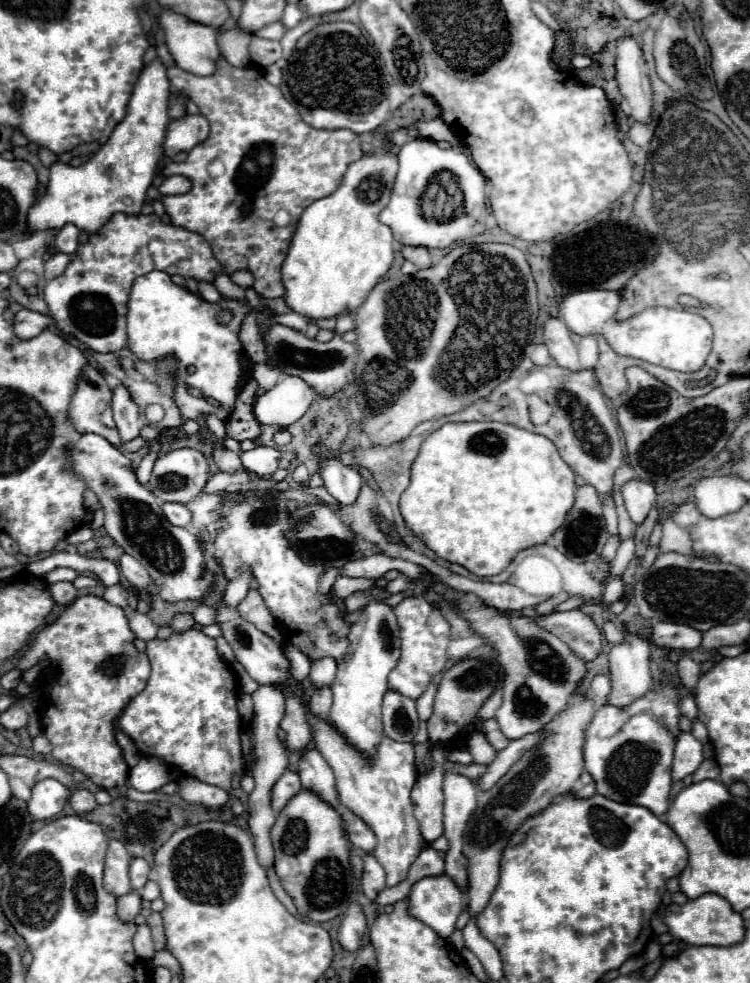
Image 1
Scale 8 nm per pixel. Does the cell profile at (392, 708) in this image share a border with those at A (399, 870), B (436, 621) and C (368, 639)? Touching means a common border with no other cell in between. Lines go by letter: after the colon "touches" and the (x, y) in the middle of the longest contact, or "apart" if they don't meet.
A: touches (397, 740)
B: touches (402, 693)
C: touches (381, 712)

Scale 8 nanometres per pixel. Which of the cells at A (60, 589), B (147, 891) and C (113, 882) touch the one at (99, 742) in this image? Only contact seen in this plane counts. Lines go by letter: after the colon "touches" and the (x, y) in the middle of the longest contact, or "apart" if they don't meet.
A: touches (71, 601)
B: apart
C: apart

